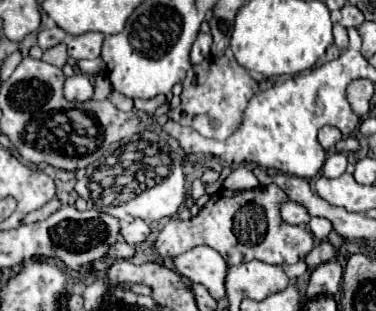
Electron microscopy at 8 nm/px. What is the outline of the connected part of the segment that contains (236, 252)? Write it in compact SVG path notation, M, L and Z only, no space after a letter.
M264 185L246 191L216 191L210 201L200 209L200 213L188 221L172 217L162 225L156 235L154 247L160 257L178 257L194 247L208 245L216 249L228 265L248 263L252 259L284 265L284 263L298 263L304 259L312 247L314 237L306 227L288 225L280 217L282 203L288 201L288 195L278 185Z

